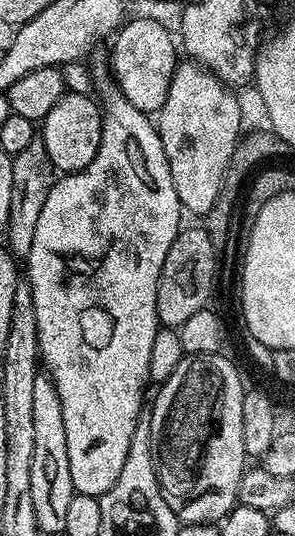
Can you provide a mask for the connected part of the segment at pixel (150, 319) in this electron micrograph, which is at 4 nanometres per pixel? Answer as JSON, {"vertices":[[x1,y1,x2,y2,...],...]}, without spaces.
{"vertices":[[100,79,97,84,98,95,103,95,103,129,101,130,101,146,97,146,97,158,89,162,89,166,80,172,68,172,56,179,49,190,49,198,45,198,45,206,37,218,37,231,33,233,33,246,29,246,29,254,25,258,26,283,31,285,33,294,33,310,37,310,37,342,39,343,39,359,46,375,50,376,57,390,57,398,61,398,61,418,65,418,65,446,69,450,69,474,73,478,73,486,80,496,102,497,117,482,121,468,128,464,126,454,132,441,134,426,137,424,138,411,145,401,143,391,151,380,149,374,149,353,153,351,153,338,161,327,157,318,157,282,161,278,161,266,165,266,165,254,169,254,169,246,173,246,173,238,181,231,179,224,179,199,173,187,173,174,169,174,169,162,165,158,165,150,161,146,158,127,148,113,137,110,125,94,121,94,119,85,114,79]]}

